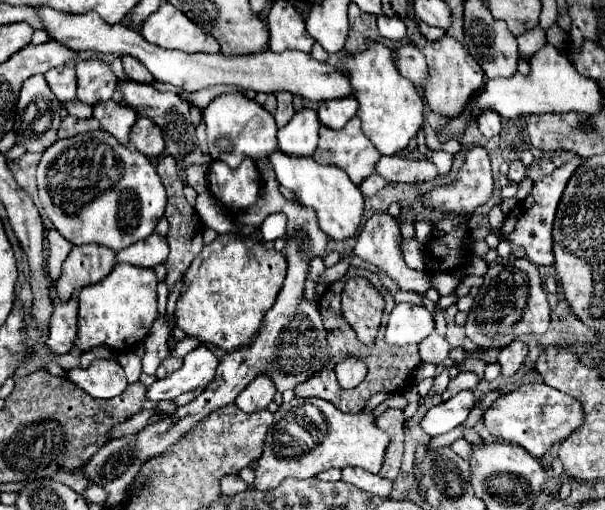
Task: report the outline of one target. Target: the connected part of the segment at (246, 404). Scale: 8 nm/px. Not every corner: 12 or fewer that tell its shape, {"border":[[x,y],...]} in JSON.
{"border":[[253,380],[235,400],[245,414],[267,410],[275,386]]}

